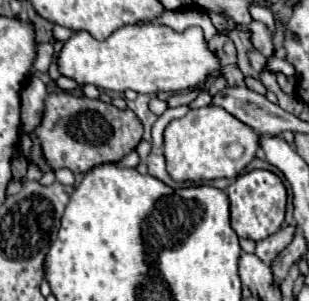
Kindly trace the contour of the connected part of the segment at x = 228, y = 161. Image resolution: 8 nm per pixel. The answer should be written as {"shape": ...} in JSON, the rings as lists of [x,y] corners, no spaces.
{"shape":[[[217,105],[191,109],[185,117],[173,119],[165,127],[163,137],[167,173],[177,183],[203,183],[223,177],[237,177],[255,157],[255,151],[259,147],[259,135]]]}

